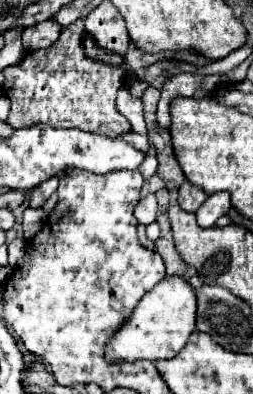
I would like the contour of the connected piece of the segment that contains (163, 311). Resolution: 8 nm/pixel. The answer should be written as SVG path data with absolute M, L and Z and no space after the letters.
M181 275L165 277L161 283L157 283L151 291L147 291L141 297L137 307L133 309L129 323L125 323L121 331L111 339L111 343L107 343L107 359L109 361L171 359L183 349L189 335L195 331L195 319L197 319L195 289Z

